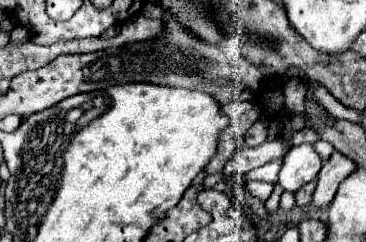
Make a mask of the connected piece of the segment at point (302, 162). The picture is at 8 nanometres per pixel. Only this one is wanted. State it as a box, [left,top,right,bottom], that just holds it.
[278,144,322,192]

